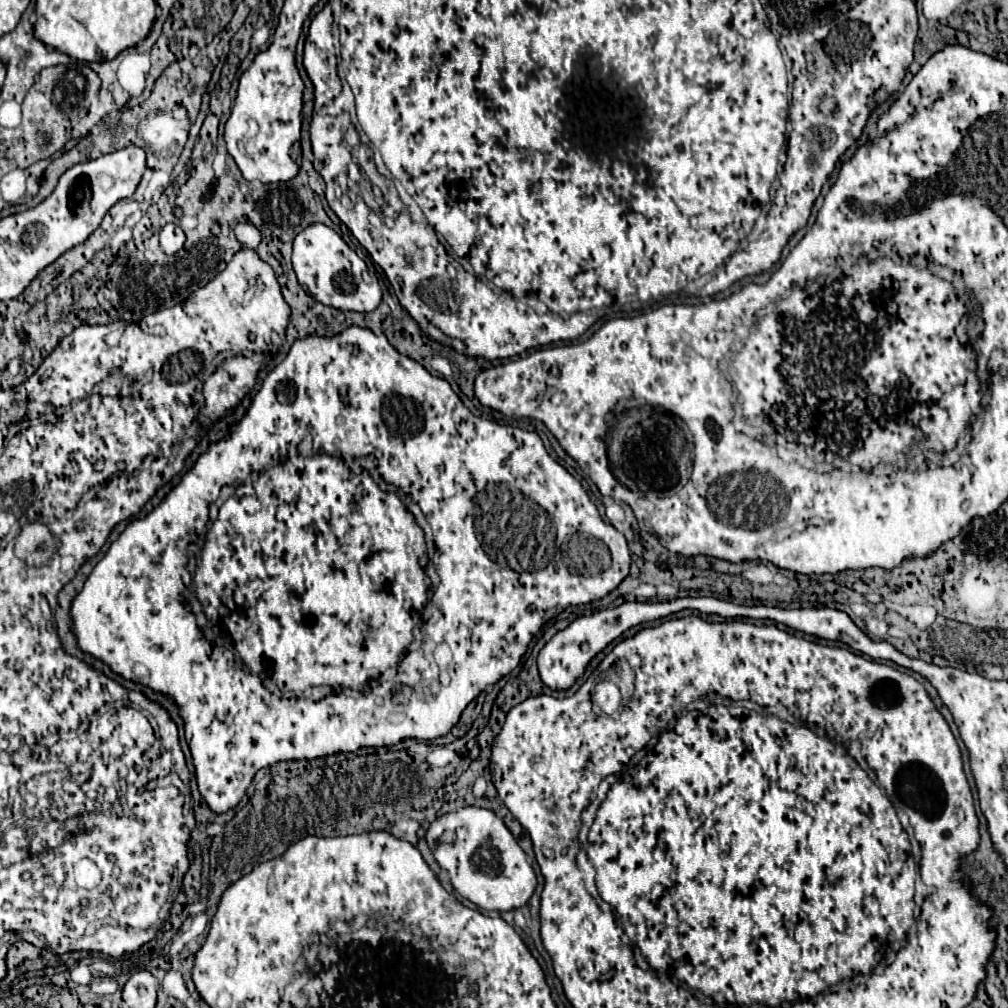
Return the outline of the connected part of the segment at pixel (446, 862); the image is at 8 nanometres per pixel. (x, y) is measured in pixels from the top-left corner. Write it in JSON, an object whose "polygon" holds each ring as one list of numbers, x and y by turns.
{"polygon":[[467,806,437,818,427,830,427,844,439,866,449,872,453,888,483,910,523,908,537,888,537,876,527,854,493,810]]}

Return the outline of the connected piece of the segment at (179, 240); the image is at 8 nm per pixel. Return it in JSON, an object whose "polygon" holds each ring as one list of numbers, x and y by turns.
{"polygon":[[167,224,161,230,159,242,161,242,161,248,165,254,177,254,185,244,185,234,177,224]]}

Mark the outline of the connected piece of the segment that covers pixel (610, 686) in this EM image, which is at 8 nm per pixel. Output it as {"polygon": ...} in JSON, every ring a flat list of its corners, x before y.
{"polygon":[[599,680,593,698,595,698,595,702,601,706,601,710,605,714,617,712,619,706,623,704,621,694,619,694,619,688,617,688,617,684,613,680]]}

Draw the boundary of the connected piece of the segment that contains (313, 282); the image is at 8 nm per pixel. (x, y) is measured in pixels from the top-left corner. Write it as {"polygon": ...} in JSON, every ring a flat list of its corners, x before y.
{"polygon":[[311,224,293,242,293,268,299,284,319,302,355,312,373,312,383,298,383,290,373,282,367,264,343,242,343,238,325,224]]}

